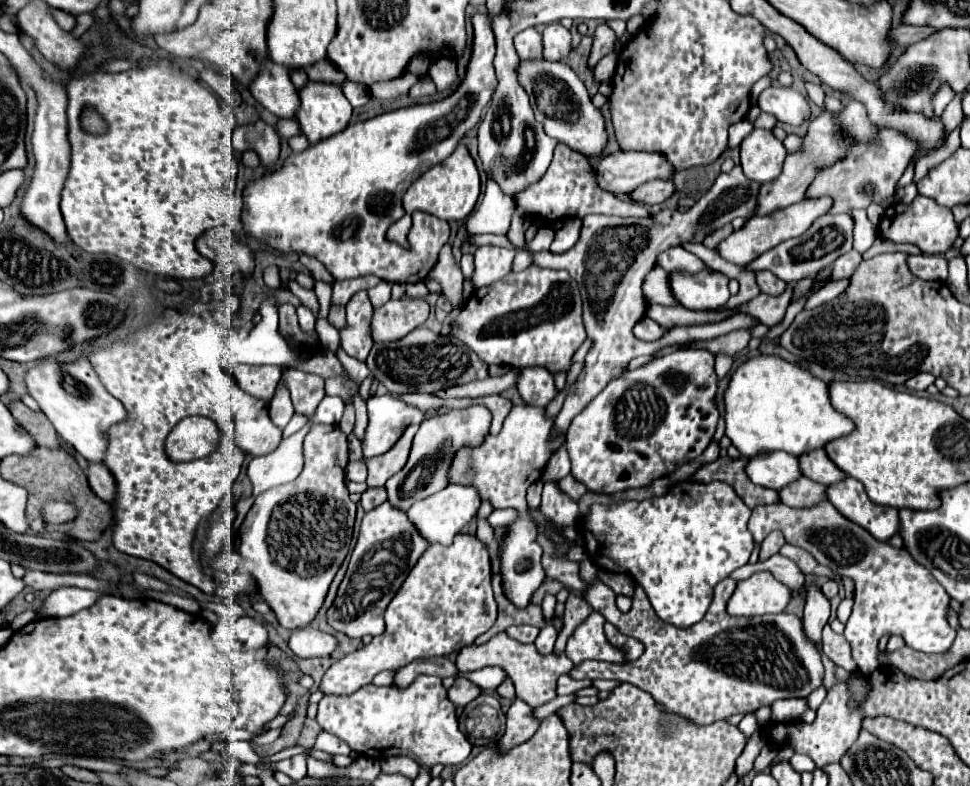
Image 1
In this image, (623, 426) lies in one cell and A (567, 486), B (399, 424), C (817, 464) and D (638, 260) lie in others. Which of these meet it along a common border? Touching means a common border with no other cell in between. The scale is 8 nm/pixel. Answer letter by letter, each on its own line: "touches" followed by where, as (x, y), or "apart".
A: touches (579, 481)
B: apart
C: apart
D: touches (591, 400)

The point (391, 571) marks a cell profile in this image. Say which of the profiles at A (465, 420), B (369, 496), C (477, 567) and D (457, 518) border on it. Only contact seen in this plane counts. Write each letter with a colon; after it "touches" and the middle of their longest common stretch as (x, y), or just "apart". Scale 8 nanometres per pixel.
A: touches (395, 506)
B: touches (376, 506)
C: touches (397, 591)
D: touches (417, 528)

